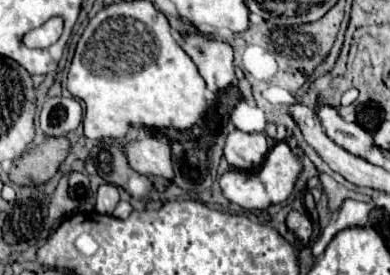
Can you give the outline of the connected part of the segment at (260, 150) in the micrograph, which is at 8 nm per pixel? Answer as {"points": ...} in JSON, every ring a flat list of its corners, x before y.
{"points":[[232,129,226,137,224,157,234,169,254,169,268,153,268,143,264,133,244,133]]}

